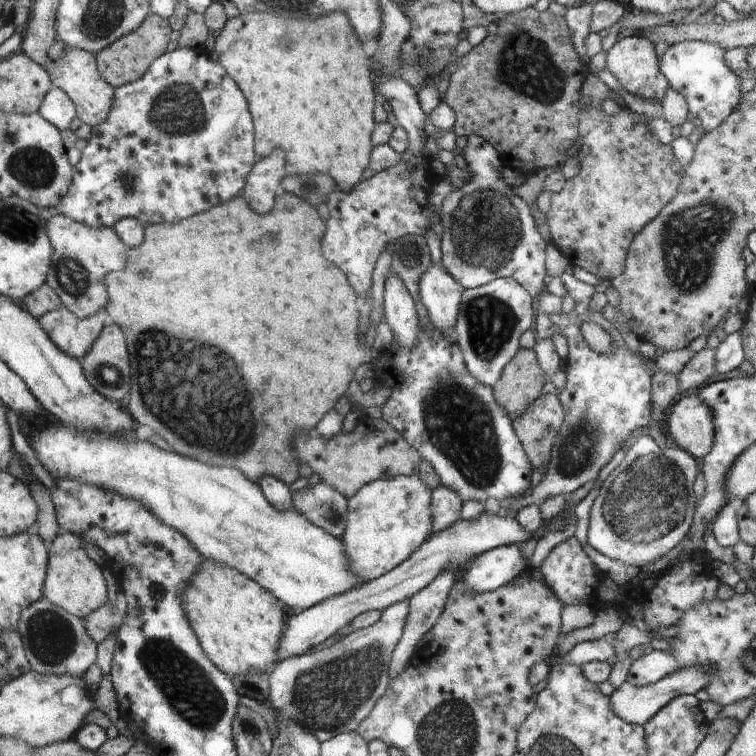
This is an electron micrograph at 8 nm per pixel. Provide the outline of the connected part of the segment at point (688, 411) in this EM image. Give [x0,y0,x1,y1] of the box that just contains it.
[665,393,715,459]

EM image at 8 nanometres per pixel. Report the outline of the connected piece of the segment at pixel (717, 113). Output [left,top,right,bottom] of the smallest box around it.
[659,41,743,132]

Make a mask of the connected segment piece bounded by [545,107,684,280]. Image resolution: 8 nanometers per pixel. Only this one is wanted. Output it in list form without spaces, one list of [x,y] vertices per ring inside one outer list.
[[[620,107],[613,115],[606,114],[601,108],[585,110],[579,117],[581,167],[575,177],[567,179],[559,193],[550,194],[551,208],[545,214],[547,228],[552,243],[568,258],[572,267],[583,268],[599,279],[616,279],[624,272],[626,250],[632,239],[674,198],[684,170],[671,145],[660,144],[648,124],[629,108]]]

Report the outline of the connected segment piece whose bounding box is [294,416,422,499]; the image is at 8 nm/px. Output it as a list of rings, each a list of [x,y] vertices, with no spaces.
[[[362,416],[354,430],[339,432],[326,440],[320,436],[300,434],[294,440],[294,453],[300,464],[308,464],[322,480],[349,499],[365,484],[394,478],[398,475],[418,475],[422,462],[420,452],[392,425],[382,417]]]

